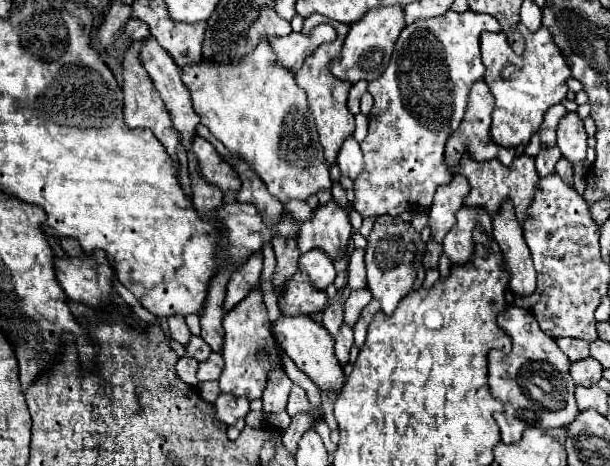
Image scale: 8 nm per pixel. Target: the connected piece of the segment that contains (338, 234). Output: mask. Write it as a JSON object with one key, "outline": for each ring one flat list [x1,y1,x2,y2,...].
{"outline":[[335,200,325,206,319,206,313,212,313,220,301,226,303,232,297,236,297,248,301,254,319,248,331,260,343,256,347,252,347,244,353,234,353,226,349,222,347,210,339,208]]}

